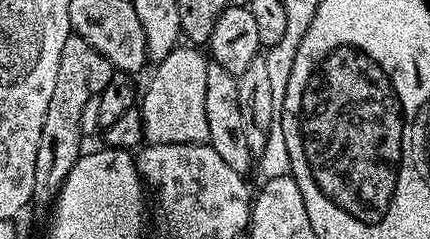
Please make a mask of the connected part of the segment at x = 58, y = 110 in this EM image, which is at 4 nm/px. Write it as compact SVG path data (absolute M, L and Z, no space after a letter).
M72 34L63 42L63 54L59 58L59 74L55 77L55 91L47 102L47 118L43 118L43 134L39 134L39 154L35 154L35 186L32 203L52 205L61 193L61 186L75 162L83 154L80 115L86 103L100 96L103 86L115 75L113 65L103 58L83 38Z

